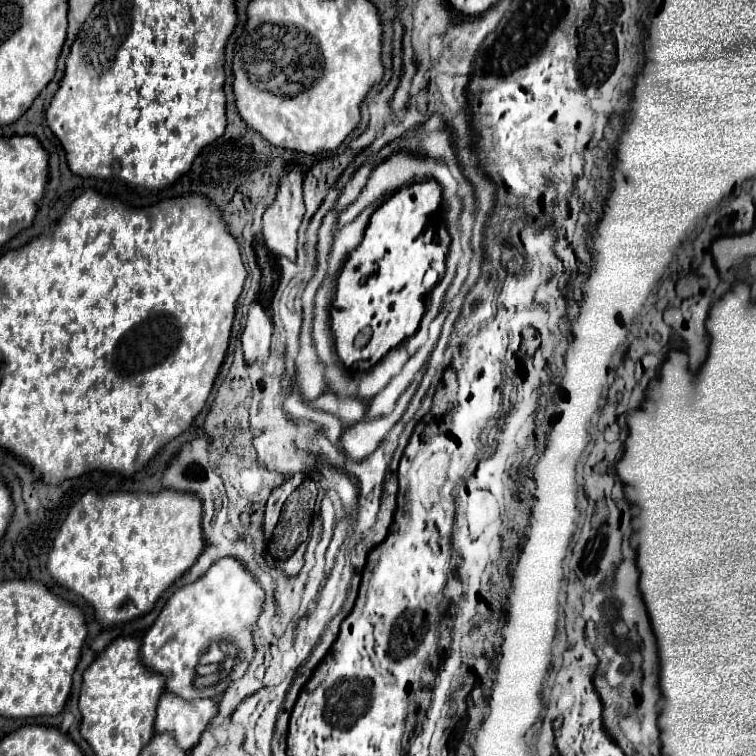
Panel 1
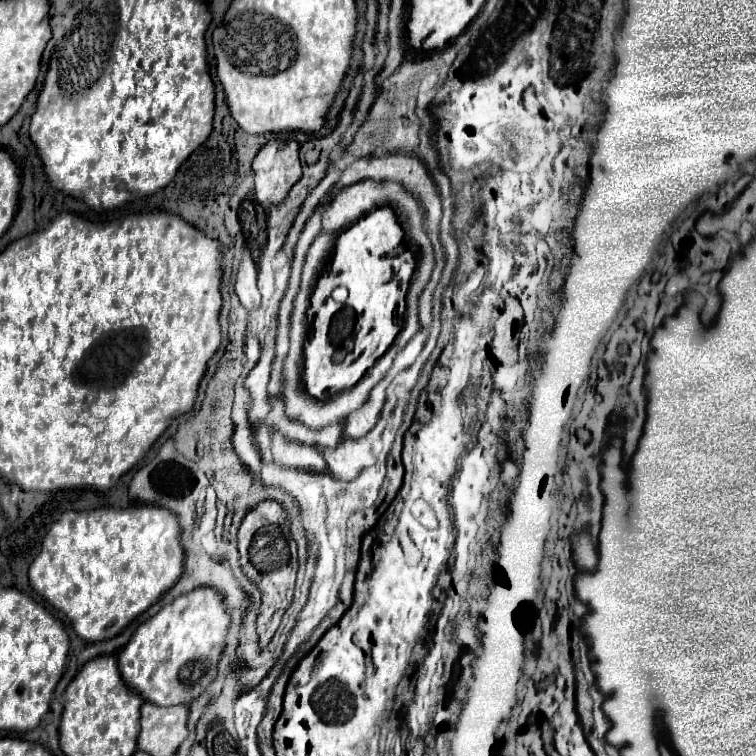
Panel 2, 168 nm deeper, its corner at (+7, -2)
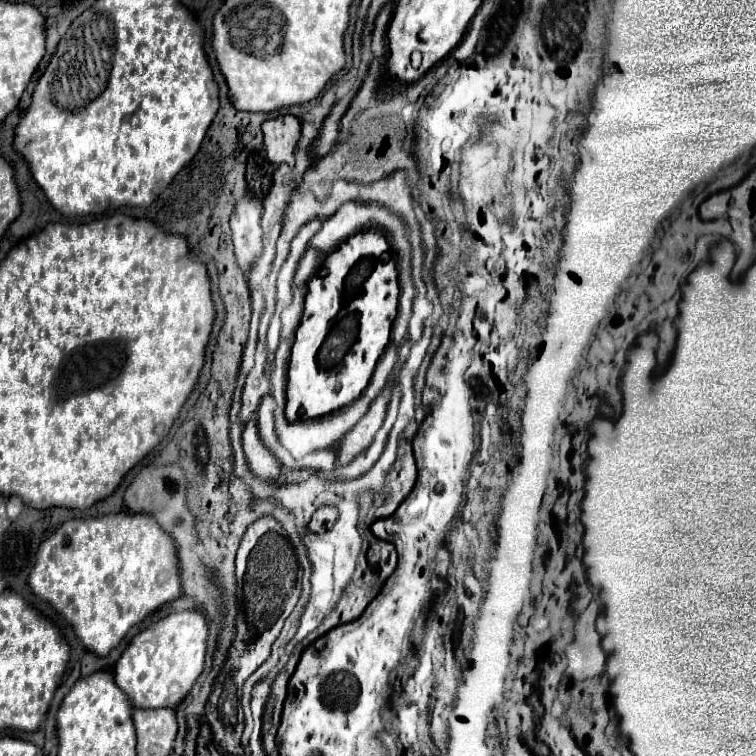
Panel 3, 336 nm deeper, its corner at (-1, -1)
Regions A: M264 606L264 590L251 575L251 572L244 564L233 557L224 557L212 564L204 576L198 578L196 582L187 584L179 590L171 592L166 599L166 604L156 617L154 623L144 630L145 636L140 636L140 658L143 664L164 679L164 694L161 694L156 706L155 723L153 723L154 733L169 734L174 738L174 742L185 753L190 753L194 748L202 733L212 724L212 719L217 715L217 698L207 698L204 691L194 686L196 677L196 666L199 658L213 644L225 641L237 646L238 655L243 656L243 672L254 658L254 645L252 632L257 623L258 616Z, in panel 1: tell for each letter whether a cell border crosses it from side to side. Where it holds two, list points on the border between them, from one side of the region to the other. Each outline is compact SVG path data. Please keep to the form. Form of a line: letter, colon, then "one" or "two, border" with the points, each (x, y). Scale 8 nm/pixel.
A: two, border (164, 692), (175, 693), (187, 700), (204, 695)

